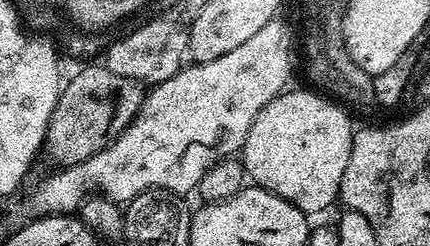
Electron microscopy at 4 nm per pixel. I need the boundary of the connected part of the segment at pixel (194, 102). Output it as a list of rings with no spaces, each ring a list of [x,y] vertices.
[[[282,19],[270,21],[264,27],[260,27],[260,31],[256,31],[256,35],[252,35],[248,39],[244,39],[244,43],[240,43],[240,47],[235,47],[233,51],[228,51],[228,55],[220,55],[220,59],[212,59],[211,61],[199,61],[197,63],[187,64],[176,75],[172,75],[172,79],[168,79],[164,83],[153,86],[143,96],[142,106],[137,115],[132,119],[132,123],[122,132],[119,137],[115,137],[107,149],[102,149],[96,155],[92,155],[87,161],[81,161],[79,165],[67,165],[59,168],[58,173],[54,173],[51,177],[46,178],[40,185],[36,186],[30,193],[26,205],[30,208],[30,217],[37,219],[40,217],[56,217],[59,215],[70,215],[75,211],[81,210],[83,201],[87,197],[94,194],[109,197],[112,201],[119,203],[129,203],[136,195],[140,195],[149,189],[164,189],[167,193],[176,193],[186,195],[186,192],[197,190],[200,179],[204,177],[204,171],[208,171],[217,161],[224,161],[233,158],[235,155],[241,154],[242,144],[248,139],[248,131],[252,127],[252,123],[256,119],[256,115],[260,115],[260,111],[267,103],[279,93],[283,92],[291,84],[290,72],[294,69],[294,53],[290,48],[296,45],[296,41],[290,38],[290,29],[282,22]]]

